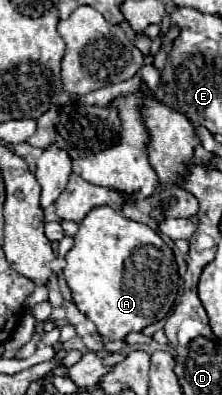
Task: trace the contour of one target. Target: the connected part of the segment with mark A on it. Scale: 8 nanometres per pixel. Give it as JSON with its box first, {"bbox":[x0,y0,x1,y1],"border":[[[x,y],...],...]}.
{"bbox":[65,207,179,341],"border":[[[97,207],[87,213],[75,235],[75,245],[67,253],[65,281],[73,293],[73,301],[81,313],[97,327],[97,333],[107,341],[123,341],[131,331],[143,331],[147,325],[167,317],[179,293],[179,273],[175,255],[159,237],[157,231],[143,223],[135,223],[121,215],[115,207]]]}

